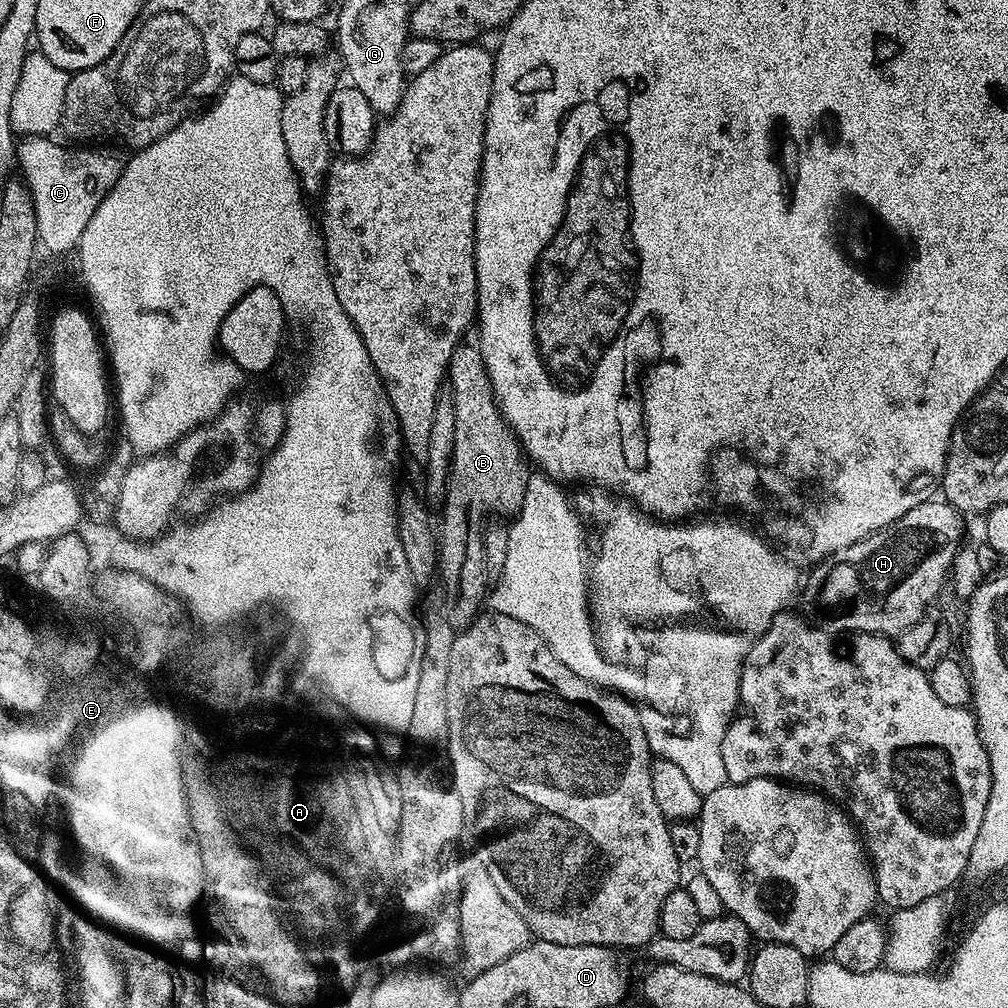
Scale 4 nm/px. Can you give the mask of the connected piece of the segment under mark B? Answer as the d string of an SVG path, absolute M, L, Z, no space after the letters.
M461 342L456 347L446 373L446 380L450 388L452 384L450 395L454 402L454 454L452 455L452 465L448 468L448 488L444 492L442 501L444 521L439 521L438 524L438 551L440 553L438 574L442 580L444 578L442 603L448 620L457 630L467 628L477 616L481 615L486 604L484 525L489 523L491 516L488 515L491 512L497 512L500 515L497 517L508 518L519 512L522 502L526 498L526 486L530 475L530 464L526 459L520 439L513 434L512 427L505 422L504 415L500 413L500 408L496 404L496 396L492 392L490 378L486 366L482 362L480 349L475 343L468 343Z

